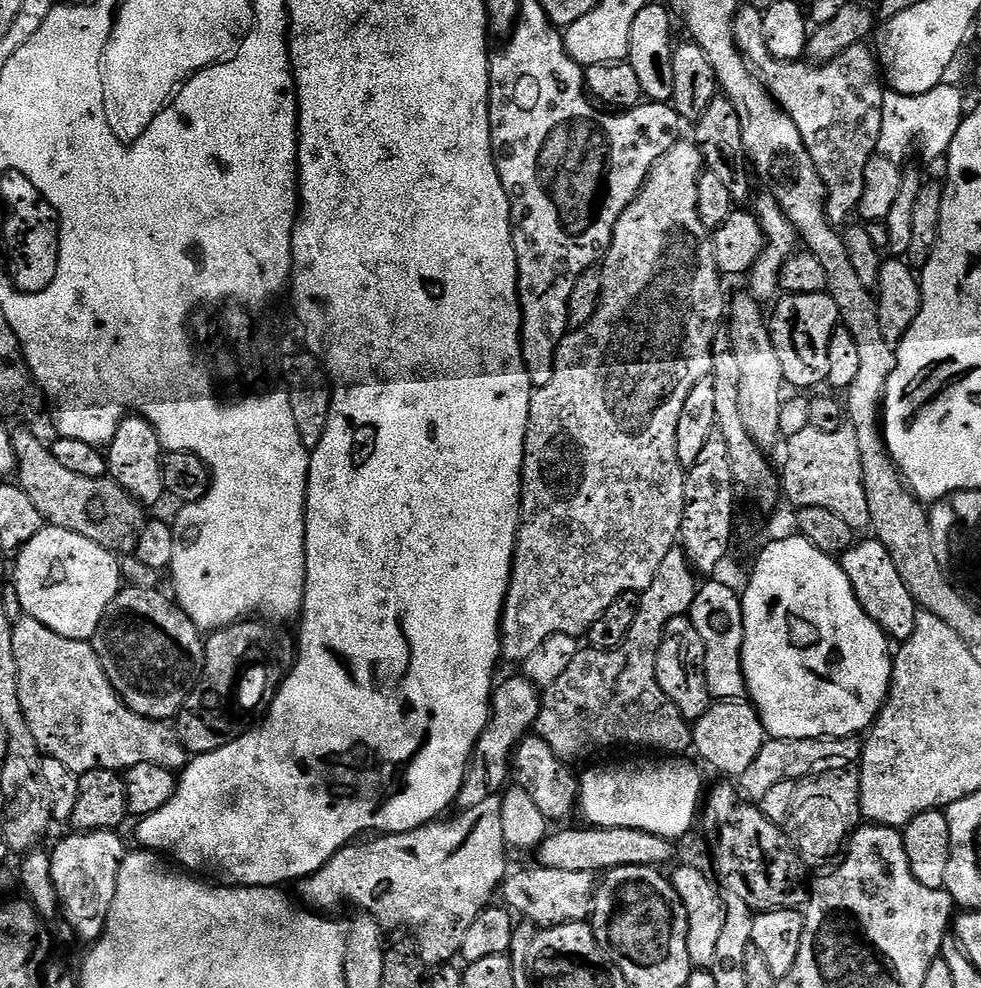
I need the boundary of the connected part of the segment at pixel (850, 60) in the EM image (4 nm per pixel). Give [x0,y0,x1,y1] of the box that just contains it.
[732,10,886,222]

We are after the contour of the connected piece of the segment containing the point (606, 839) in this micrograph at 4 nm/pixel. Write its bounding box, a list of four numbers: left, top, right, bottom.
[535,826,677,874]

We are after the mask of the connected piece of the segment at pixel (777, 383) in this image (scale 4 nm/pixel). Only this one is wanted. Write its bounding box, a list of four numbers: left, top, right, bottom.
[728,290,785,450]

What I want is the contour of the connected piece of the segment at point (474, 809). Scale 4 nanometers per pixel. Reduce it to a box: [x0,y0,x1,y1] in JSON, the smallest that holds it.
[298,795,510,966]

